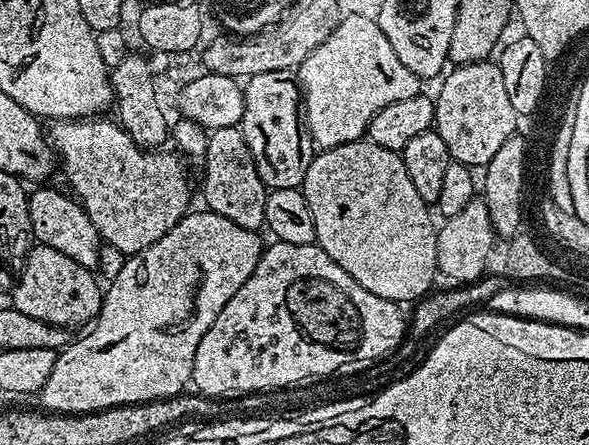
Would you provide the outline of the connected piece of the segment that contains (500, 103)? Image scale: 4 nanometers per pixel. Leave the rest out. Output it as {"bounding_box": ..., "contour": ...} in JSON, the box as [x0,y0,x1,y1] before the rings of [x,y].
{"bounding_box":[434,62,520,169],"contour":[[[497,62],[464,63],[453,69],[454,72],[451,70],[441,80],[442,88],[434,99],[434,127],[440,137],[444,137],[444,145],[448,145],[453,162],[482,169],[496,157],[500,145],[519,130],[520,116],[512,109],[504,86],[504,73],[500,73]]]}

